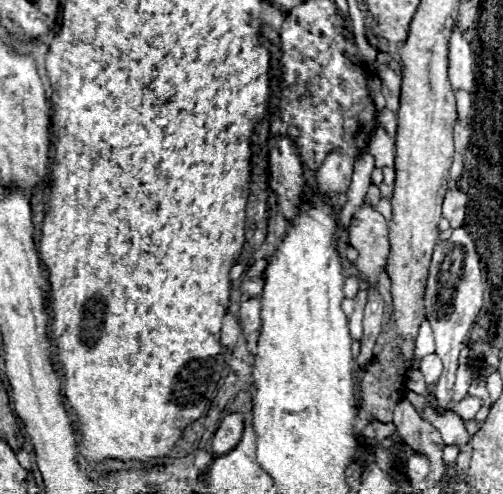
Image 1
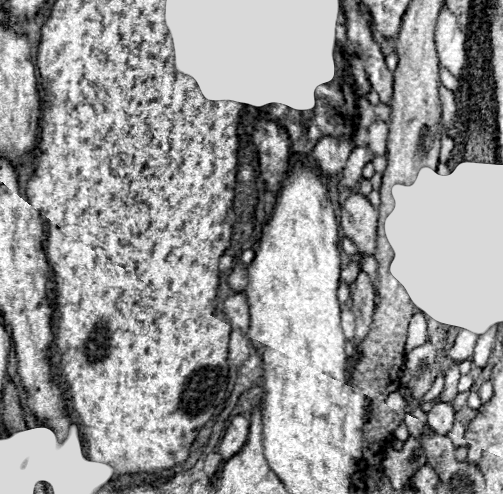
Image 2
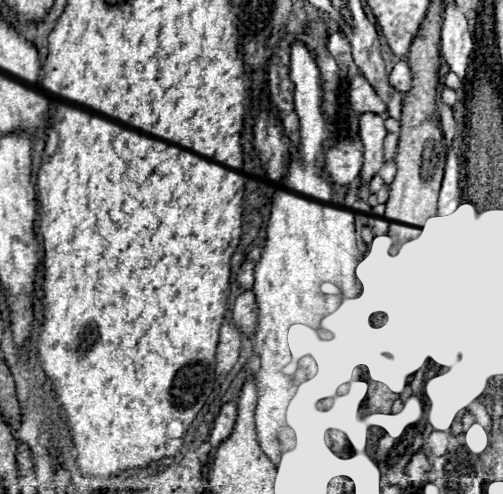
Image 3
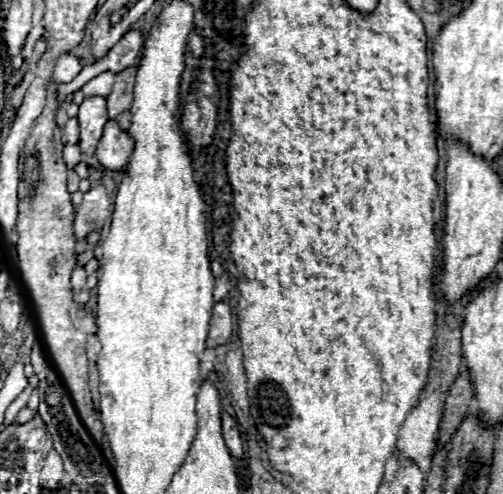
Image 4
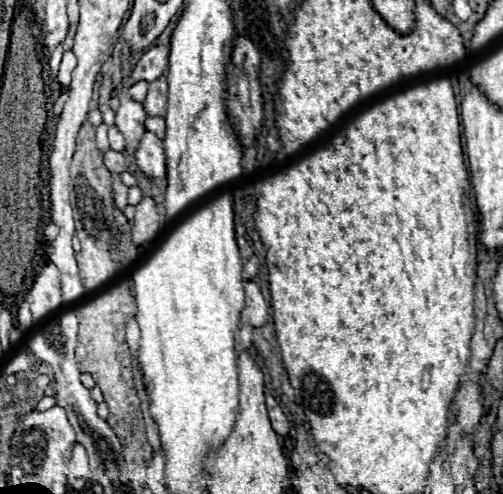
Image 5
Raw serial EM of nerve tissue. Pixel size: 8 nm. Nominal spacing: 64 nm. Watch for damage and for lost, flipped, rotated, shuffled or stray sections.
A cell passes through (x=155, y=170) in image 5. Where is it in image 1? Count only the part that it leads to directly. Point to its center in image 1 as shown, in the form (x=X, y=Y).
(x=336, y=175)

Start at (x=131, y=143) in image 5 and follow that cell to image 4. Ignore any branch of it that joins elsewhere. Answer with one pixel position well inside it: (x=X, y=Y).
(x=91, y=114)

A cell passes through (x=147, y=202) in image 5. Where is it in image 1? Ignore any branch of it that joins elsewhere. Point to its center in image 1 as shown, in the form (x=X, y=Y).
(x=368, y=232)

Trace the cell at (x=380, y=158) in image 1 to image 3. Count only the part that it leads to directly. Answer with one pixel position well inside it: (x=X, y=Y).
(x=391, y=144)

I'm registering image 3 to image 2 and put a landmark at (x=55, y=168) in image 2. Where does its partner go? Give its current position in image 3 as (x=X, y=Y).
(x=71, y=159)

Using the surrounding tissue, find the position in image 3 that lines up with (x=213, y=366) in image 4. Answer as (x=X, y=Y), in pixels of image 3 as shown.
(x=246, y=353)

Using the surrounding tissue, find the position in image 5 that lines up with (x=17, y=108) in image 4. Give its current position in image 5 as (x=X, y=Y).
(x=59, y=121)

